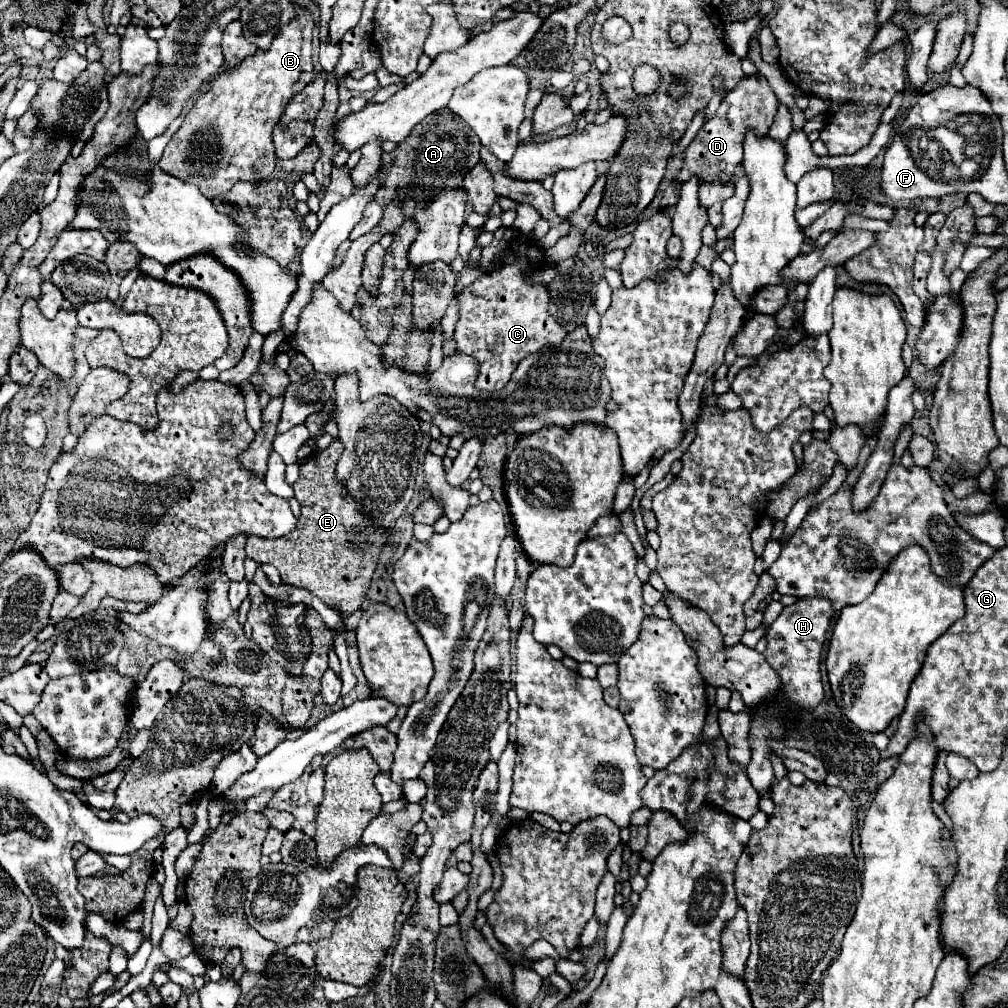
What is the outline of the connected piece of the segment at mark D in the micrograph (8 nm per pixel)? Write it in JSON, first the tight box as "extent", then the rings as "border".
{"extent":[679,74,779,184],"border":[[[757,74],[751,78],[743,78],[739,86],[733,88],[723,98],[715,116],[705,120],[703,128],[687,146],[679,180],[687,182],[689,178],[697,176],[699,182],[721,182],[721,184],[731,182],[731,178],[735,176],[735,168],[743,160],[743,138],[747,130],[753,130],[759,138],[763,138],[773,124],[777,108],[779,108],[779,100],[763,76]]]}

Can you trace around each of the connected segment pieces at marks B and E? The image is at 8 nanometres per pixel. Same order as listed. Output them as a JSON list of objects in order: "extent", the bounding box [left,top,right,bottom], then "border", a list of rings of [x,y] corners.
[{"extent":[159,4,313,198],"border":[[[293,4],[293,10],[295,20],[281,28],[269,52],[259,50],[237,68],[223,70],[213,88],[199,98],[159,160],[163,172],[179,180],[203,184],[207,198],[231,190],[235,182],[269,180],[277,164],[271,132],[279,124],[289,100],[313,80],[313,16],[297,4]]]},{"extent":[247,440,389,616],"border":[[[333,440],[327,450],[313,454],[301,464],[299,480],[293,484],[297,502],[301,504],[297,528],[289,538],[247,538],[247,556],[259,564],[273,564],[285,584],[313,592],[329,608],[341,616],[349,616],[365,598],[371,574],[389,534],[373,530],[369,518],[357,514],[349,498],[341,498],[341,486],[333,482],[333,470],[341,454],[341,442]]]}]

